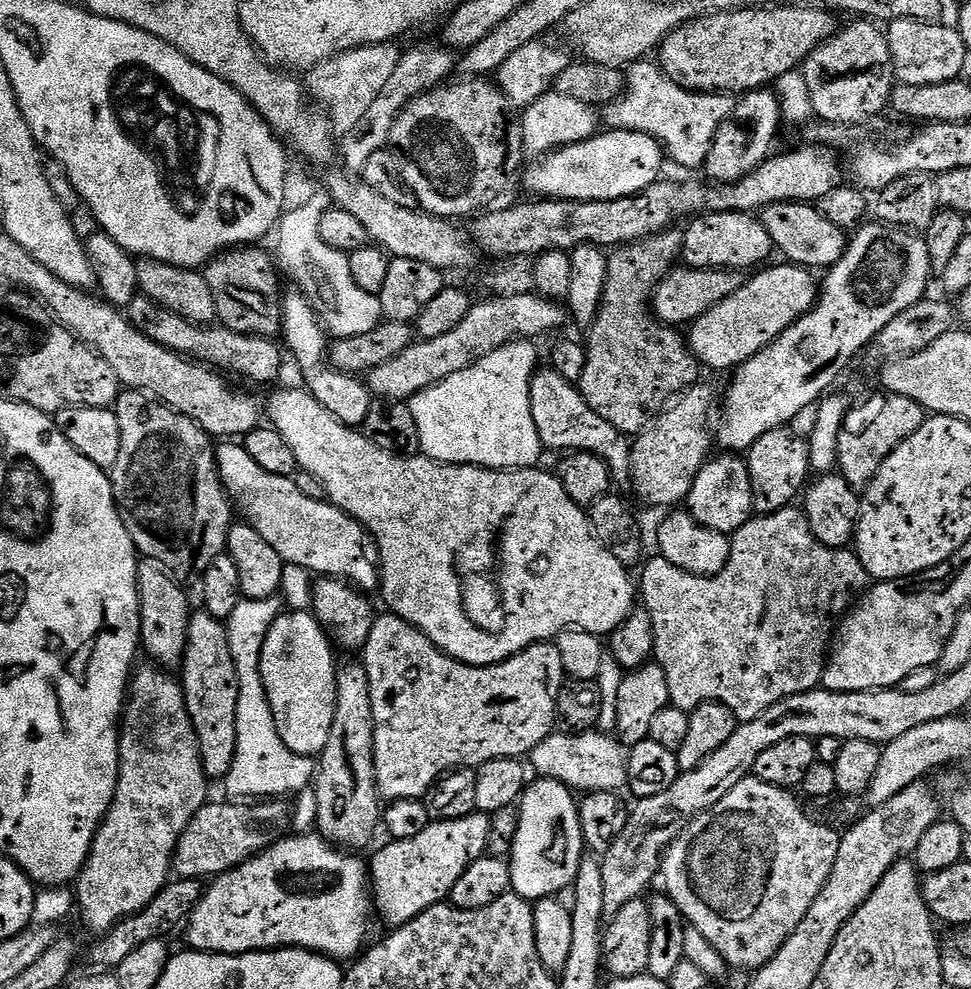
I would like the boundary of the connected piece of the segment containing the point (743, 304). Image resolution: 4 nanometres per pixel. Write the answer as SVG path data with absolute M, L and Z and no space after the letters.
M780 262L777 268L767 268L760 270L765 272L757 271L753 280L745 279L737 292L692 321L687 329L688 347L705 369L739 368L766 345L774 343L817 303L818 284L812 281L813 273L809 269L787 262Z

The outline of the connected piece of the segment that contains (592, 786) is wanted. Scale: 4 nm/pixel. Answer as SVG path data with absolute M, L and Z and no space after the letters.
M600 730L579 734L557 731L555 734L546 737L531 752L531 760L532 768L536 771L537 777L557 780L580 794L589 792L619 793L628 783L625 749L619 739L613 738Z

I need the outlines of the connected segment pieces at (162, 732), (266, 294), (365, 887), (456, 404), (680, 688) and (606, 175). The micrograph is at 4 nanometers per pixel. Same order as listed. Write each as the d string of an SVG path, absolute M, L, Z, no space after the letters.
M159 666L151 667L137 667L131 673L126 703L122 709L122 723L119 725L120 777L116 783L116 798L92 839L88 861L74 884L79 912L81 908L80 916L85 926L93 928L96 934L103 934L127 916L142 911L169 883L176 843L198 810L210 800L210 781L202 770L200 751L196 746L196 735L184 701L181 681L177 677L175 680L172 674Z
M237 246L221 252L203 269L206 286L210 286L210 294L214 294L217 321L223 327L246 336L276 338L281 335L281 277L273 257L269 253L268 256L260 246Z
M292 834L287 838L277 840L272 847L264 849L257 856L253 856L251 860L245 860L244 863L228 872L221 872L209 883L212 884L209 888L207 885L198 906L186 921L186 929L188 928L187 947L198 952L211 952L217 956L241 956L247 952L267 952L277 948L305 948L307 952L319 952L321 956L330 956L337 962L345 962L344 960L348 959L351 961L353 958L359 957L366 948L364 939L368 936L368 923L371 922L372 916L374 920L374 900L370 895L369 865L365 861L363 864L356 856L359 855L349 854L347 851L329 844L319 834Z
M512 340L506 346L486 354L486 358L474 362L474 366L470 366L458 374L450 374L450 378L446 378L434 386L422 390L407 401L408 409L414 414L414 422L418 422L420 452L427 456L428 459L437 460L440 464L476 464L480 468L503 468L505 470L510 468L530 468L539 465L541 463L540 452L542 453L542 445L538 438L538 430L534 426L534 418L530 414L530 382L532 381L532 373L537 371L538 368L538 363L536 364L536 346L532 342Z
M789 506L769 516L756 516L748 520L731 537L731 541L730 558L717 576L695 576L686 570L678 570L678 566L666 562L664 556L653 555L653 560L639 569L641 572L640 580L638 576L638 596L639 599L640 596L644 599L641 600L642 607L648 611L654 622L654 660L666 674L671 707L680 708L689 713L699 704L718 702L729 708L736 715L737 721L743 722L758 718L779 700L785 700L794 694L813 691L823 681L826 657L830 651L834 633L845 613L855 605L861 593L869 587L870 577L855 551L848 548L828 548L822 542L818 542L818 538L810 530L803 511L796 506Z
M600 130L588 140L577 144L565 144L537 159L524 172L524 188L532 198L546 200L580 200L598 202L599 200L617 200L638 194L646 186L661 179L660 167L666 163L664 149L659 142L640 132L622 132L619 130Z

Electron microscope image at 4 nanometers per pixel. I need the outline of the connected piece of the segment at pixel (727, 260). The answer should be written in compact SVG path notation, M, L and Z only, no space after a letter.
M709 212L695 217L687 227L683 229L684 245L680 255L683 263L690 268L755 269L774 252L770 234L766 234L762 222L747 212Z

